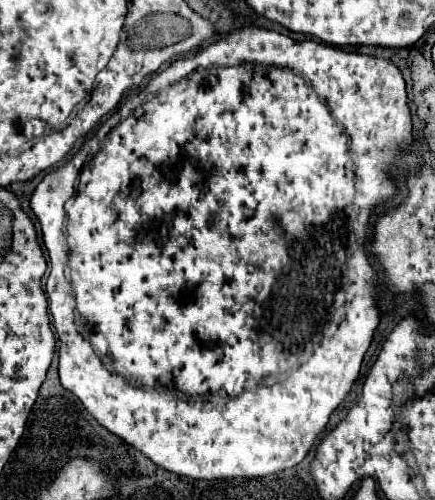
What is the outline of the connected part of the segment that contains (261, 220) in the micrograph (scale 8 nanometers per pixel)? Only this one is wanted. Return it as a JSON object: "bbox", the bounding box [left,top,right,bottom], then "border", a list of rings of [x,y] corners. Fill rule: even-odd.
{"bbox":[31,27,413,479],"border":[[[249,27],[249,29],[233,31],[225,39],[205,47],[201,53],[197,53],[189,59],[181,59],[181,61],[173,63],[169,69],[165,69],[163,73],[155,74],[147,84],[147,93],[155,95],[155,97],[151,101],[143,103],[139,109],[136,109],[139,106],[138,94],[129,94],[119,106],[118,111],[104,119],[99,131],[95,133],[95,137],[99,139],[99,143],[103,139],[107,139],[107,141],[101,143],[101,151],[97,155],[95,155],[95,149],[91,149],[91,139],[85,141],[85,145],[79,149],[79,153],[69,163],[51,171],[49,175],[45,175],[45,179],[37,185],[37,189],[31,197],[31,209],[41,223],[43,241],[47,245],[49,259],[51,259],[51,273],[49,273],[49,279],[45,283],[45,293],[47,293],[47,301],[49,301],[49,311],[53,315],[53,325],[55,325],[55,331],[59,337],[59,379],[61,379],[61,385],[65,389],[69,389],[73,395],[77,395],[81,399],[81,403],[85,405],[85,409],[105,429],[123,437],[129,445],[133,445],[135,449],[145,453],[157,465],[161,465],[161,467],[165,467],[177,475],[185,475],[185,477],[193,477],[193,479],[241,479],[265,477],[271,473],[283,471],[283,469],[291,469],[305,459],[309,449],[315,445],[319,433],[327,427],[329,415],[349,395],[355,379],[359,377],[365,349],[369,347],[373,331],[379,323],[379,311],[377,311],[375,301],[373,301],[375,271],[369,265],[367,255],[363,253],[363,241],[367,237],[367,227],[363,229],[363,221],[367,221],[371,209],[379,201],[385,201],[397,193],[393,181],[389,179],[389,165],[393,163],[393,159],[397,155],[403,153],[403,149],[413,139],[411,137],[411,113],[407,107],[407,93],[405,93],[403,75],[393,63],[379,59],[379,57],[345,53],[339,47],[327,45],[320,41],[293,41],[291,37],[277,31]],[[317,223],[327,225],[327,237],[323,237],[323,225],[319,225],[319,229],[315,229],[315,233],[311,233],[311,237],[303,237],[307,227],[313,227]],[[285,238],[293,241],[298,238],[305,239],[305,255],[301,253],[301,245],[295,243],[295,247],[297,247],[295,249],[295,261],[293,261],[295,269],[291,269],[291,273],[283,273],[283,269],[287,269],[287,265],[291,265],[291,255],[289,255],[291,247],[287,247]],[[67,265],[71,267],[71,285],[69,285],[69,281],[65,281],[65,267]],[[279,273],[283,273],[283,285],[279,285],[279,301],[275,301],[275,281],[279,281]],[[75,301],[77,301],[77,313],[83,317],[83,325],[79,325],[81,333],[77,331],[77,325],[75,325]]]}

